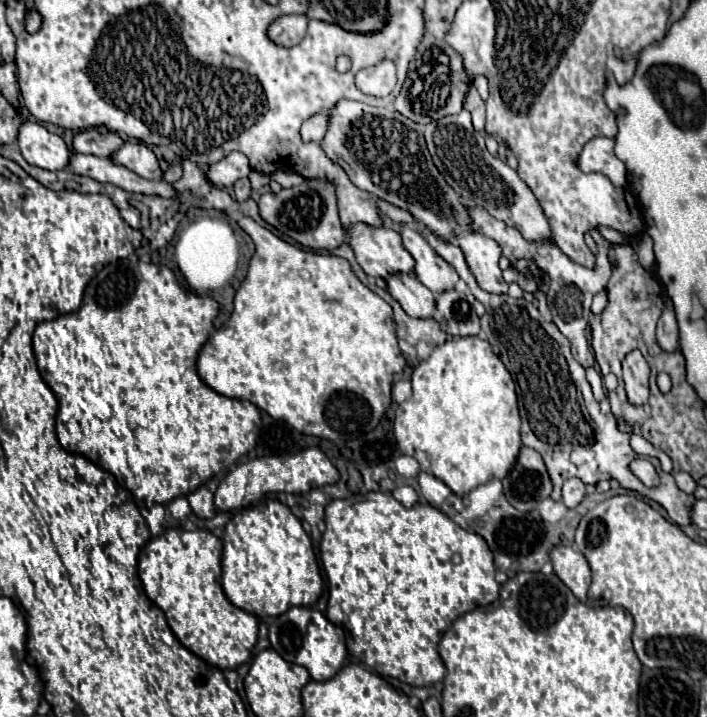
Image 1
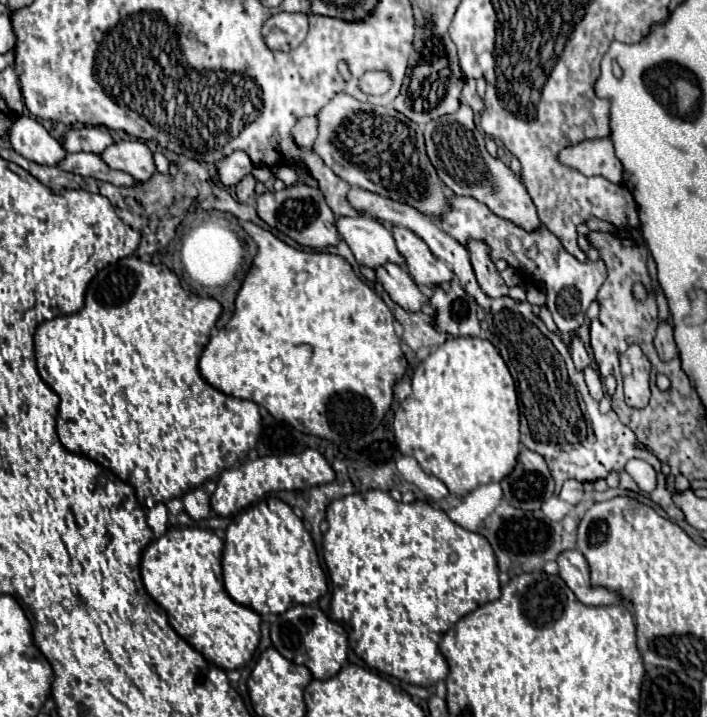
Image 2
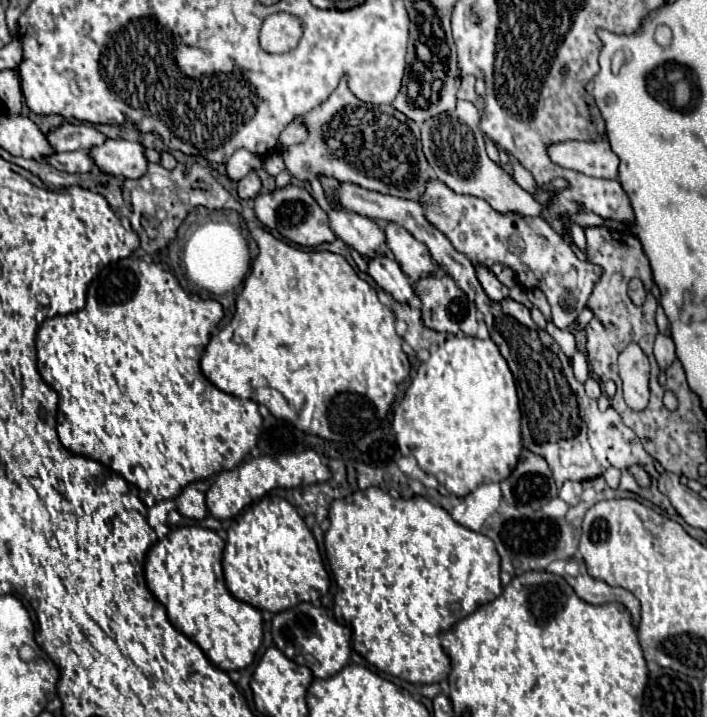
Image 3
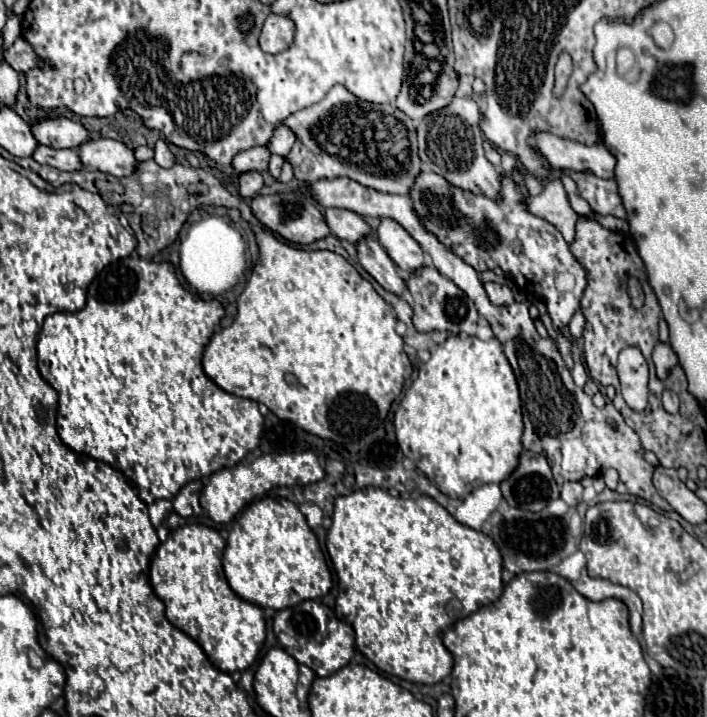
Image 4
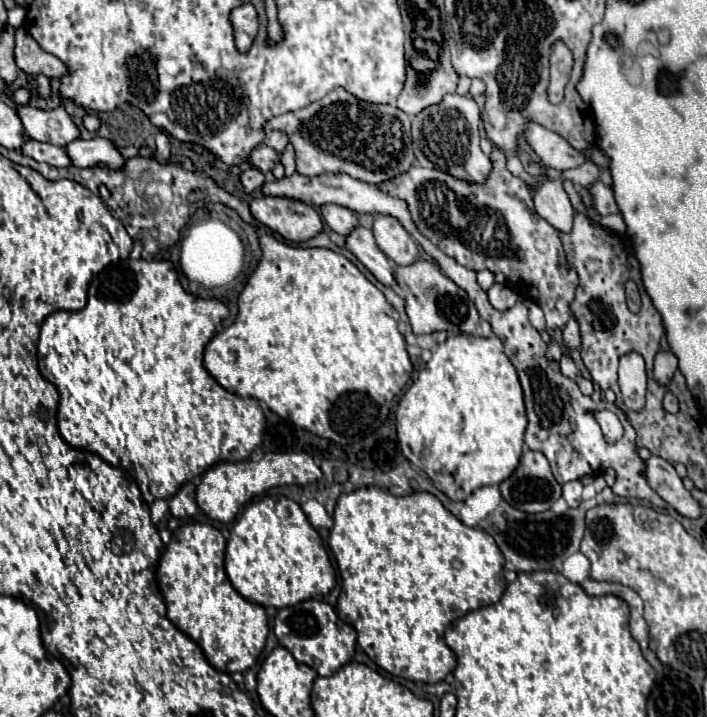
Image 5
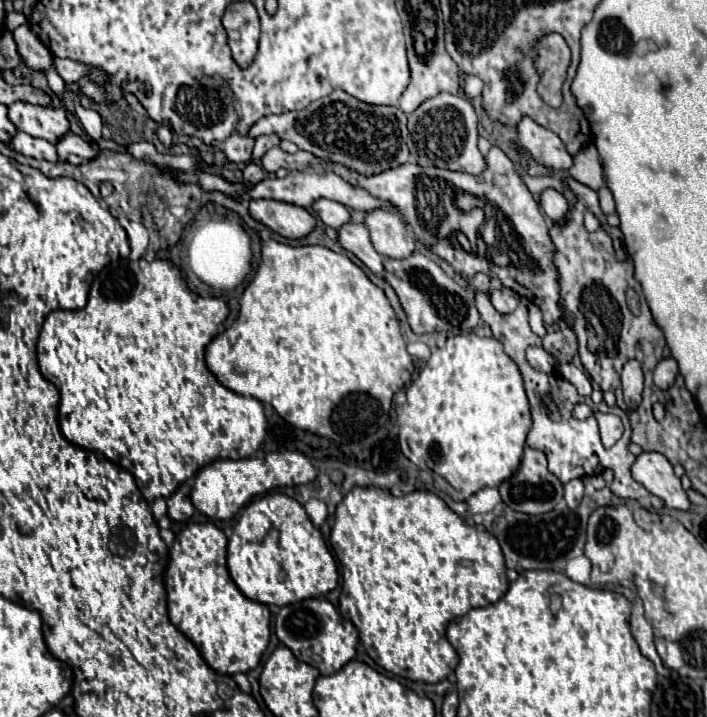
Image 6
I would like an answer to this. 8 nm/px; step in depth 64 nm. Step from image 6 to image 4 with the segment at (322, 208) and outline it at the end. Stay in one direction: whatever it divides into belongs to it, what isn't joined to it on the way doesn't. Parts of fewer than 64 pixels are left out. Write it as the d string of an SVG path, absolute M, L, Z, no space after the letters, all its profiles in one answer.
M324 208L324 218L332 234L336 234L340 240L348 240L356 244L364 238L364 234L370 234L370 226L352 210L344 208Z

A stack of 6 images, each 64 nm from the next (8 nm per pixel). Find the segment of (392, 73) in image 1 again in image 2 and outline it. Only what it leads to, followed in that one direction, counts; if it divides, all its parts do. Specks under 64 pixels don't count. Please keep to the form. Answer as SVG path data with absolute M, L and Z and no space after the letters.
M366 72L362 78L360 78L360 88L368 94L384 94L388 92L392 80L386 72Z

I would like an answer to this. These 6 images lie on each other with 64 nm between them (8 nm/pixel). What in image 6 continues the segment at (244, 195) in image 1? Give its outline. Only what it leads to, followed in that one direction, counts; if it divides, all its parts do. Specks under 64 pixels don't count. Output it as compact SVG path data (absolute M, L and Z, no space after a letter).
M248 162L246 164L246 168L244 168L244 180L246 182L256 184L256 182L264 180L264 176L266 176L266 172L264 172L264 168L260 164L256 164L256 162Z

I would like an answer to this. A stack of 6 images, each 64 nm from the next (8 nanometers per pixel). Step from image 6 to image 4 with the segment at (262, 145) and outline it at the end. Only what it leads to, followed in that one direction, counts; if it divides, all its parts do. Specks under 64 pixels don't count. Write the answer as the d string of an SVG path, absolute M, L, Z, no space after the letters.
M278 126L272 138L268 140L268 150L278 156L286 156L294 140L296 140L296 134L292 134L292 130L288 130L286 126Z

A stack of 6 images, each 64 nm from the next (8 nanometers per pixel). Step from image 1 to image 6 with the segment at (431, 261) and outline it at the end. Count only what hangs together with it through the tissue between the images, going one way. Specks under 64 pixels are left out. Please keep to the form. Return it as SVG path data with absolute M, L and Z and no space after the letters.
M374 208L364 216L376 252L388 258L408 258L414 252L414 236L390 208Z

